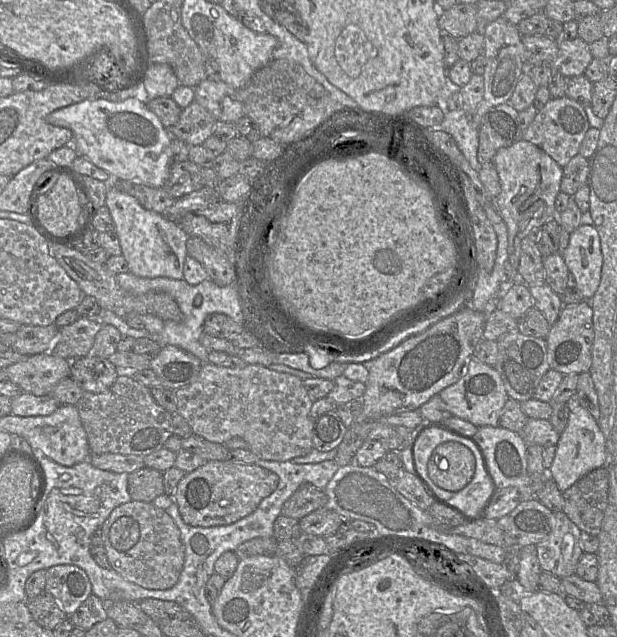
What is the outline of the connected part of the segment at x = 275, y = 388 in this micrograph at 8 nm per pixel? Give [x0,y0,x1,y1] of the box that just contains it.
[175,363,314,461]

